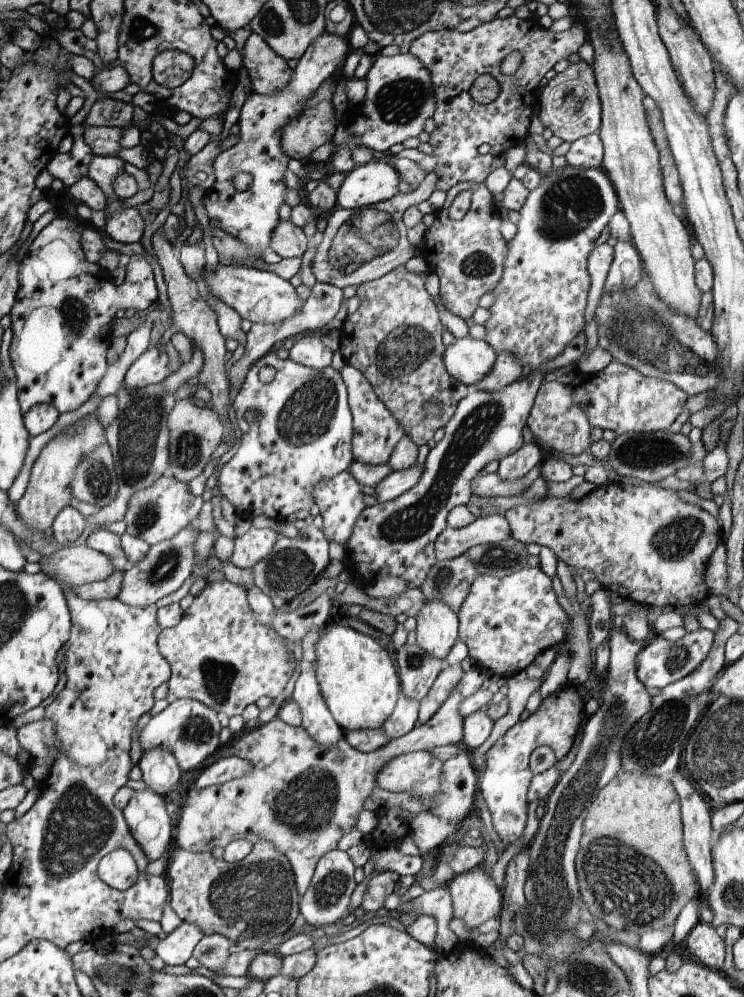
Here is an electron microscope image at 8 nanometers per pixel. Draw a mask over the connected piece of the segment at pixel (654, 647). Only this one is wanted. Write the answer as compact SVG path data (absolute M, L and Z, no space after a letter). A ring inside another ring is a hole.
M699 627L692 632L684 633L682 638L669 641L658 633L657 637L645 646L635 660L638 680L646 688L664 688L685 676L688 676L710 652L713 641L713 632L710 629Z

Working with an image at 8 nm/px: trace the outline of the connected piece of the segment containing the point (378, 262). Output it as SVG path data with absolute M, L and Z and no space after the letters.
M431 170L412 192L400 192L390 200L356 210L334 208L332 215L327 219L321 245L317 247L316 256L312 260L312 272L317 282L343 289L352 284L359 285L377 279L416 258L418 246L409 237L403 214L407 208L428 200L436 189L437 180L437 174Z

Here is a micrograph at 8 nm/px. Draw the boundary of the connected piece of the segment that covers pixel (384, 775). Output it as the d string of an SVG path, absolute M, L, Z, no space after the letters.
M412 751L392 757L377 774L377 785L390 792L407 792L421 796L428 810L439 793L444 763L428 751Z

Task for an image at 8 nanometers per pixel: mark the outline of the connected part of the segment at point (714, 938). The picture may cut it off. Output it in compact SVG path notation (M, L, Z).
M702 920L687 936L686 948L697 962L706 965L708 968L720 970L724 964L726 954L724 940L711 924Z

